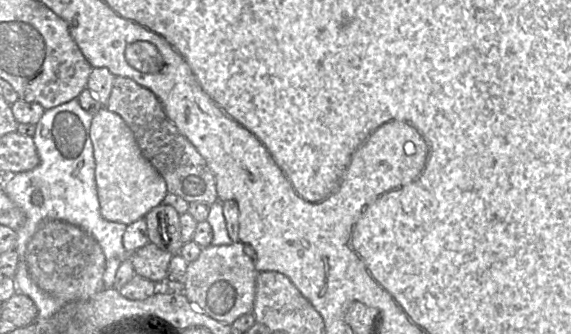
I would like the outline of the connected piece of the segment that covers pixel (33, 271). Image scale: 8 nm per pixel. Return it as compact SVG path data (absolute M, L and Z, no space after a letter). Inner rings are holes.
M43 219L39 225L37 226L36 231L34 232L33 236L31 237L30 241L27 244L26 251L24 254L24 261L26 262L28 266L29 273L31 275L31 278L33 281L38 285L40 289L45 291L47 294L49 294L51 297L53 297L60 305L60 307L63 307L65 304L73 302L73 301L79 301L89 298L90 296L94 295L97 292L102 291L103 289L109 289L104 288L103 283L103 273L105 270L105 256L103 254L103 251L98 244L98 242L95 240L95 238L88 233L86 230L81 228L80 226L77 226L75 224L59 220L59 219Z

